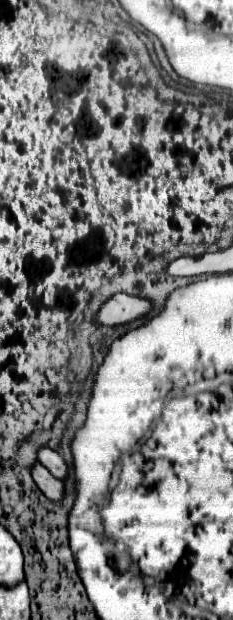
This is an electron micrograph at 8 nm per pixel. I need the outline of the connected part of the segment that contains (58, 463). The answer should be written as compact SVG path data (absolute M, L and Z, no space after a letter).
M41 446L39 452L37 452L37 460L57 478L65 478L67 476L67 464L65 460L59 456L59 452L47 448L47 446Z

